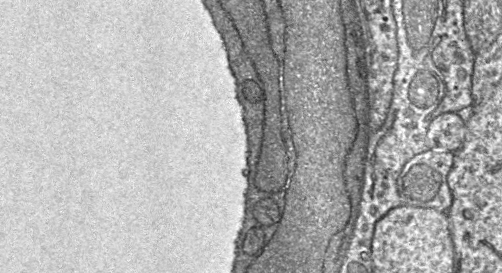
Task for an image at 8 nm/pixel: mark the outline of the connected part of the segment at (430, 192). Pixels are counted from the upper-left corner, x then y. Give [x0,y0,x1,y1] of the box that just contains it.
[397,149,454,212]

